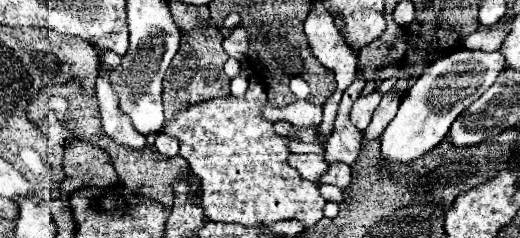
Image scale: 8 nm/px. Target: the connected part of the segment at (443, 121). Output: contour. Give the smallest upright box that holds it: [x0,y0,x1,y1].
[380,48,504,170]

